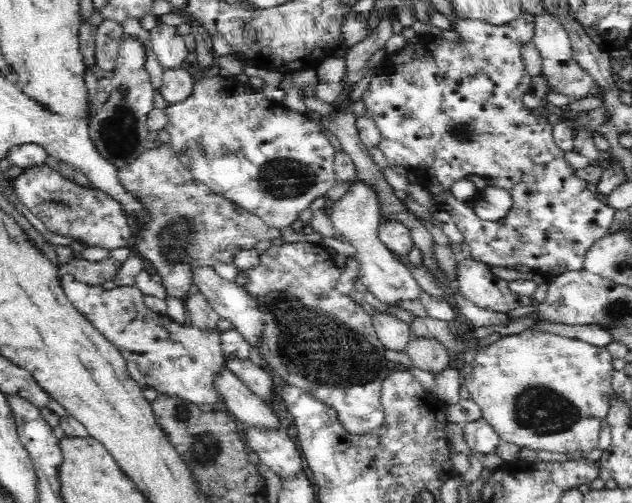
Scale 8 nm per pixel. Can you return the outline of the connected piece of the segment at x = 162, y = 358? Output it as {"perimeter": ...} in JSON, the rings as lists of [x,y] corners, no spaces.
{"perimeter":[[[64,274],[63,289],[73,306],[109,341],[126,360],[129,374],[142,389],[153,387],[168,397],[185,399],[202,405],[218,405],[213,375],[225,367],[220,332],[201,330],[198,327],[179,324],[167,315],[150,310],[136,287],[104,289],[74,280],[72,274]]]}

